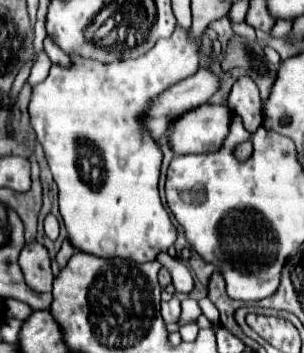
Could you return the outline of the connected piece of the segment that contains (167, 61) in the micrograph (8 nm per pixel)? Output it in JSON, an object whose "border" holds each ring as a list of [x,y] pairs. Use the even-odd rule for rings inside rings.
{"border":[[[177,24],[171,38],[157,40],[157,44],[141,58],[105,64],[91,58],[69,54],[71,58],[69,68],[53,64],[49,76],[33,86],[33,94],[29,102],[31,126],[45,150],[47,164],[59,188],[59,210],[67,226],[71,244],[77,250],[85,250],[101,258],[129,258],[135,262],[147,262],[147,260],[155,260],[159,252],[165,252],[169,246],[173,246],[177,232],[175,226],[171,224],[169,214],[161,204],[161,196],[157,188],[163,152],[159,144],[153,138],[149,138],[143,124],[143,114],[153,98],[157,98],[167,88],[193,76],[199,70],[199,62],[201,62],[199,52],[201,52],[201,38],[197,40],[191,38],[191,28],[183,28]],[[83,144],[91,144],[103,162],[101,182],[95,182],[93,186],[83,182],[79,174],[79,152]]]}

